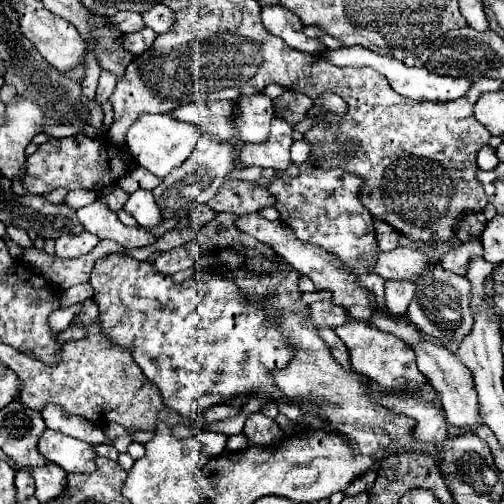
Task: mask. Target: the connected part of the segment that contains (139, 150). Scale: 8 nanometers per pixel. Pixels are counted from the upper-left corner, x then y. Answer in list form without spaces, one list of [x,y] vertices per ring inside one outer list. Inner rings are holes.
[[[145,112],[129,126],[125,134],[125,146],[139,166],[147,168],[151,174],[159,178],[165,178],[173,168],[181,166],[191,156],[199,138],[201,138],[201,132],[195,126],[183,124],[175,120],[171,114],[147,114]]]

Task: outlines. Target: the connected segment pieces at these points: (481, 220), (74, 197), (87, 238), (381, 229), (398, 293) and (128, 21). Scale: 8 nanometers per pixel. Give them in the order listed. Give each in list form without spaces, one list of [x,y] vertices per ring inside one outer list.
[[[469,212],[469,214],[465,214],[463,220],[459,222],[459,226],[455,228],[457,234],[459,234],[459,240],[465,242],[465,240],[469,240],[469,236],[479,236],[483,232],[483,228],[485,228],[485,222],[487,220],[485,220],[483,212]]]
[[[71,190],[65,198],[65,204],[69,204],[71,208],[81,208],[87,206],[89,202],[93,202],[97,196],[95,190]]]
[[[89,232],[81,234],[67,234],[55,240],[55,252],[59,258],[79,258],[91,252],[99,244],[99,238]]]
[[[375,218],[375,232],[377,232],[377,242],[379,242],[379,250],[383,252],[391,252],[399,246],[399,232],[393,230],[391,226],[387,226],[383,220]]]
[[[393,280],[385,282],[385,304],[391,314],[403,316],[409,308],[413,296],[415,296],[415,284],[393,282]]]
[[[119,12],[111,18],[107,18],[107,24],[109,22],[121,32],[137,32],[139,28],[145,26],[141,20],[141,14],[137,14],[137,12]]]

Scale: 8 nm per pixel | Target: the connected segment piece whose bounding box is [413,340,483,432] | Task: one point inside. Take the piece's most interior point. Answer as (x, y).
(453, 381)

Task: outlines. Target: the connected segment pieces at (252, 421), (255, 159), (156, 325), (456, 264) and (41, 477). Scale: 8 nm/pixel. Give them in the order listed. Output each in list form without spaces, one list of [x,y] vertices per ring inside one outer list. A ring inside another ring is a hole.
[[[261,412],[249,416],[243,432],[245,432],[249,444],[275,444],[285,434],[273,418],[263,416]]]
[[[273,118],[271,132],[265,142],[245,142],[239,146],[237,156],[243,166],[259,166],[259,168],[271,168],[275,172],[287,170],[291,158],[289,148],[293,144],[293,130],[285,120]]]
[[[109,254],[95,260],[89,282],[95,290],[93,300],[99,306],[101,334],[111,344],[131,352],[143,374],[153,384],[157,384],[163,404],[173,412],[187,418],[197,418],[211,406],[223,404],[233,396],[251,392],[253,396],[259,394],[259,398],[285,398],[279,388],[273,386],[271,370],[285,368],[285,364],[291,360],[293,348],[289,340],[267,322],[261,304],[241,298],[239,288],[233,282],[219,280],[219,288],[215,288],[217,282],[213,280],[209,288],[207,282],[197,278],[175,284],[171,282],[171,276],[157,274],[153,264],[139,262],[127,254]]]
[[[471,238],[469,242],[465,244],[459,244],[459,246],[453,246],[447,254],[443,254],[439,258],[439,264],[443,270],[449,270],[453,274],[463,274],[463,268],[469,260],[469,256],[481,256],[483,254],[483,248],[481,248],[481,242],[477,238]]]
[[[49,462],[45,466],[31,466],[31,478],[35,480],[35,496],[39,498],[39,502],[47,502],[51,500],[51,496],[59,496],[59,492],[63,492],[67,480],[67,472],[63,468],[59,468],[57,464]]]

